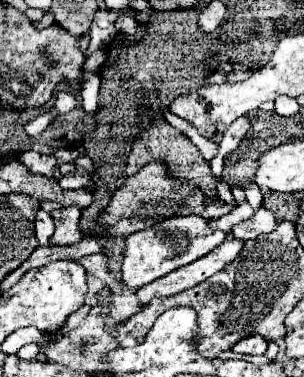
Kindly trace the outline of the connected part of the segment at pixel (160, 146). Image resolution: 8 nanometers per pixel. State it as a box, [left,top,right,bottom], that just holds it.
[127,119,217,195]

